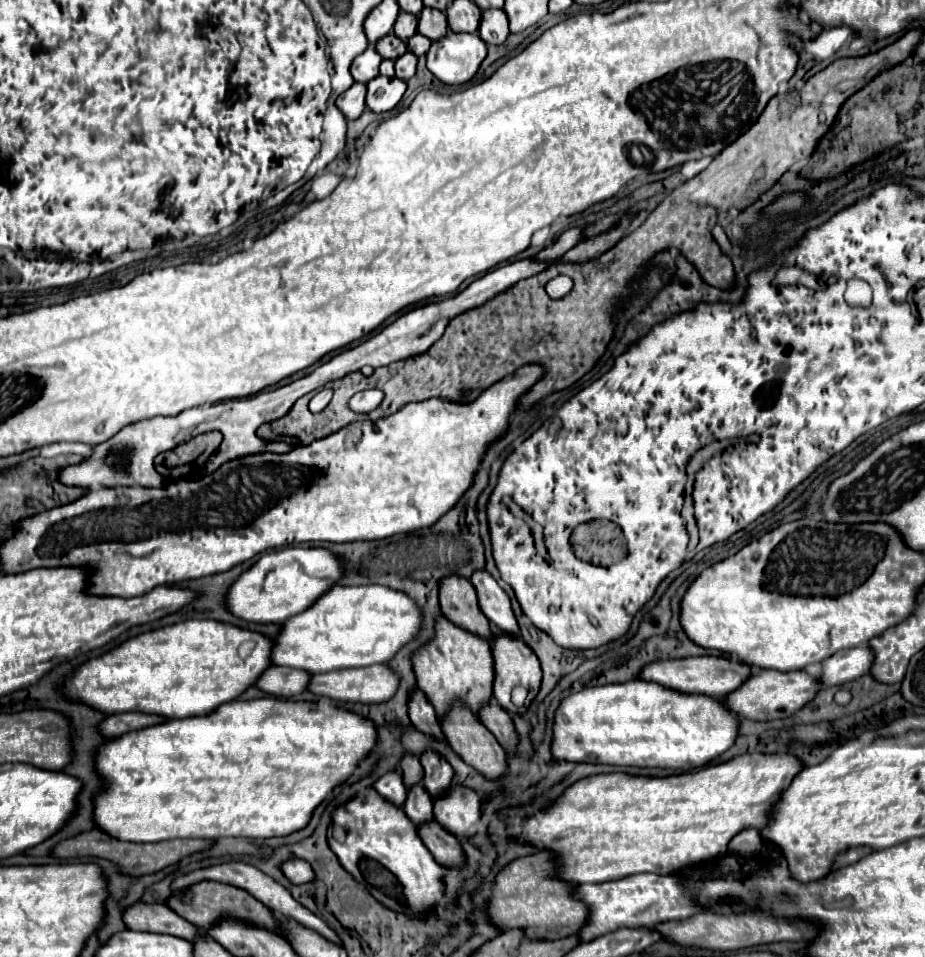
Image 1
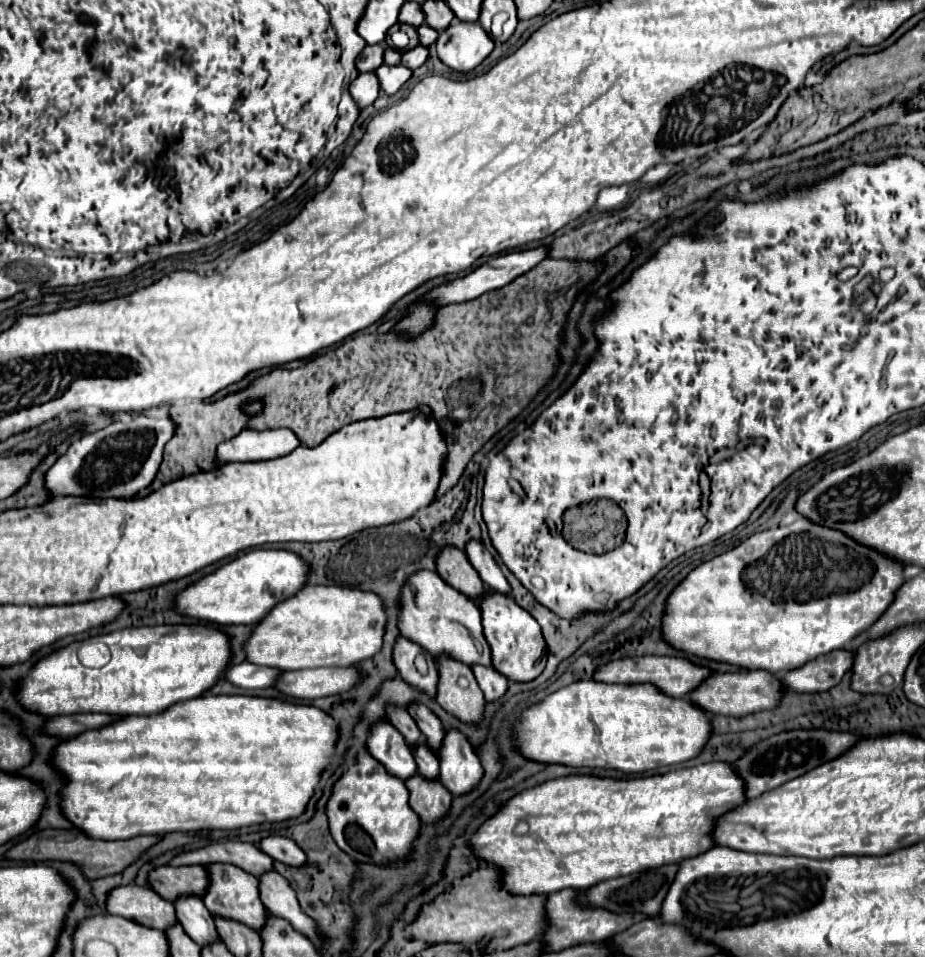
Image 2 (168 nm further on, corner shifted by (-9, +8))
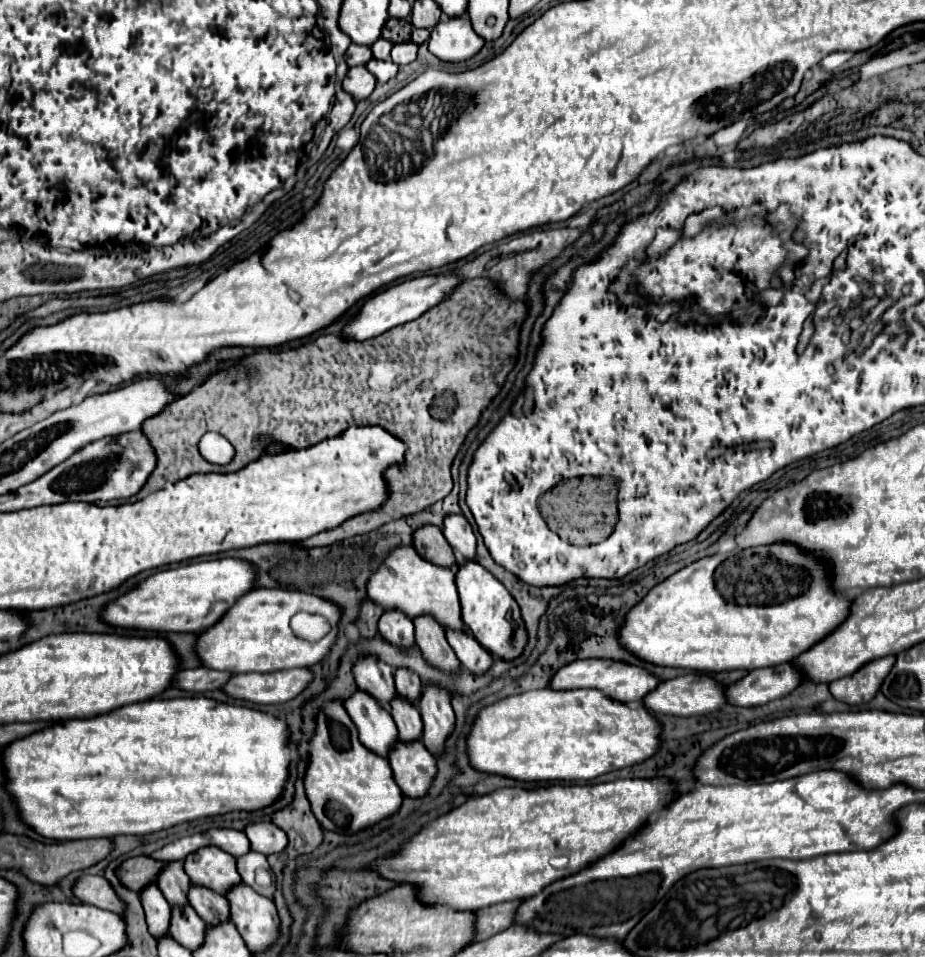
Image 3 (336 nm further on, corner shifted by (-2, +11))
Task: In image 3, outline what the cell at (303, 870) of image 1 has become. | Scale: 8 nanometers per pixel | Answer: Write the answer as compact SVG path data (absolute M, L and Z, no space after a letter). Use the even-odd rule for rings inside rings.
M260 821L260 823L250 823L244 829L248 841L250 841L250 849L270 855L270 853L278 853L286 847L288 839L286 833L282 829L278 829L274 823L268 821Z

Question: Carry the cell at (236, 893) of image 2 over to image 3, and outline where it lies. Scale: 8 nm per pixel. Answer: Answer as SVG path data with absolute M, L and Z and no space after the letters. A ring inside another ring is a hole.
M202 847L190 853L184 859L184 871L192 883L216 889L216 893L226 893L230 885L240 881L236 859L218 847Z

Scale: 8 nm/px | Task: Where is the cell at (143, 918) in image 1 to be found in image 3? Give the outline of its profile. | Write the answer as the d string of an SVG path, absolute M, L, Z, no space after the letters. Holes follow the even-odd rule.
M82 875L80 879L76 879L72 885L72 893L82 903L96 905L96 907L106 909L106 911L116 913L118 909L122 909L122 901L116 897L110 883L98 875Z

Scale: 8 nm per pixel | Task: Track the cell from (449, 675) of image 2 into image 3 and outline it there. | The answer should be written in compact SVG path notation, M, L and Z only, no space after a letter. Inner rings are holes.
M432 615L414 617L412 621L416 627L416 645L422 649L426 661L444 671L456 671L460 667L460 661L446 641L444 627Z

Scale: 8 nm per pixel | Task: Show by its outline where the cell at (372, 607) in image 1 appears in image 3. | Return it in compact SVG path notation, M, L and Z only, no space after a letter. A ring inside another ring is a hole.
M252 589L244 593L214 625L198 635L194 649L200 665L206 669L230 673L272 673L294 667L310 667L322 661L336 641L336 629L332 629L320 641L304 641L296 637L290 627L290 619L298 611L322 615L332 627L338 625L340 619L340 609L330 605L330 601L322 601L322 597L286 589Z

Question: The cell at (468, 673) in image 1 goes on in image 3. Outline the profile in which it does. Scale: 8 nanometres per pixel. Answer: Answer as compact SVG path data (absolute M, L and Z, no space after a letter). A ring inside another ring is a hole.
M398 545L396 549L390 549L388 557L366 583L366 591L374 603L384 609L402 609L410 619L418 615L434 615L442 627L464 627L458 591L454 585L454 569L426 561L412 545Z

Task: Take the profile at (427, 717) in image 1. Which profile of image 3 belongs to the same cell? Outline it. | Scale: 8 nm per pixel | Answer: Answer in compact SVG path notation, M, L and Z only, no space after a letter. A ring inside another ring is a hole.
M394 609L384 611L384 615L378 621L378 631L386 641L394 641L398 647L410 647L414 645L414 625L406 613Z

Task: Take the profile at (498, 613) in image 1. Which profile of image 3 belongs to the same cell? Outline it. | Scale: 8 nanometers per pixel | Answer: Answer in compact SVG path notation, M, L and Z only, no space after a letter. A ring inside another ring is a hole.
M446 515L442 533L454 551L460 551L464 559L474 559L476 537L464 515Z

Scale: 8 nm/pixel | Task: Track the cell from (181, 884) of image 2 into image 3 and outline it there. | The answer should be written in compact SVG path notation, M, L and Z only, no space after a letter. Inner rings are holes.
M130 857L120 863L116 873L124 887L140 891L150 881L156 881L160 869L162 869L162 863L154 861L150 857Z

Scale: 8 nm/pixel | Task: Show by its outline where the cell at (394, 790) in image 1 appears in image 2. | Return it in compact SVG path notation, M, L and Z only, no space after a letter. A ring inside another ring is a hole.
M381 722L373 728L369 738L369 754L379 760L391 776L403 782L417 770L413 752L409 752L403 736L389 722Z

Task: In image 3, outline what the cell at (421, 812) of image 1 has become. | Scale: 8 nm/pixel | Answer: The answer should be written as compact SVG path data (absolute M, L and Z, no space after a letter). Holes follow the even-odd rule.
M396 695L390 701L390 715L398 727L400 741L414 741L422 735L422 717L416 705L412 705L406 697Z

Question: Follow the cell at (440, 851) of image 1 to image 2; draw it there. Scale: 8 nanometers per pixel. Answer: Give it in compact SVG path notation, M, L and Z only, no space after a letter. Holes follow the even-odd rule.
M415 774L405 784L411 792L409 804L419 814L421 822L437 824L449 816L453 796L445 790L445 786L439 784L439 780L437 780L437 784L425 784L425 780L421 780ZM427 818L431 818L431 820L427 820Z

